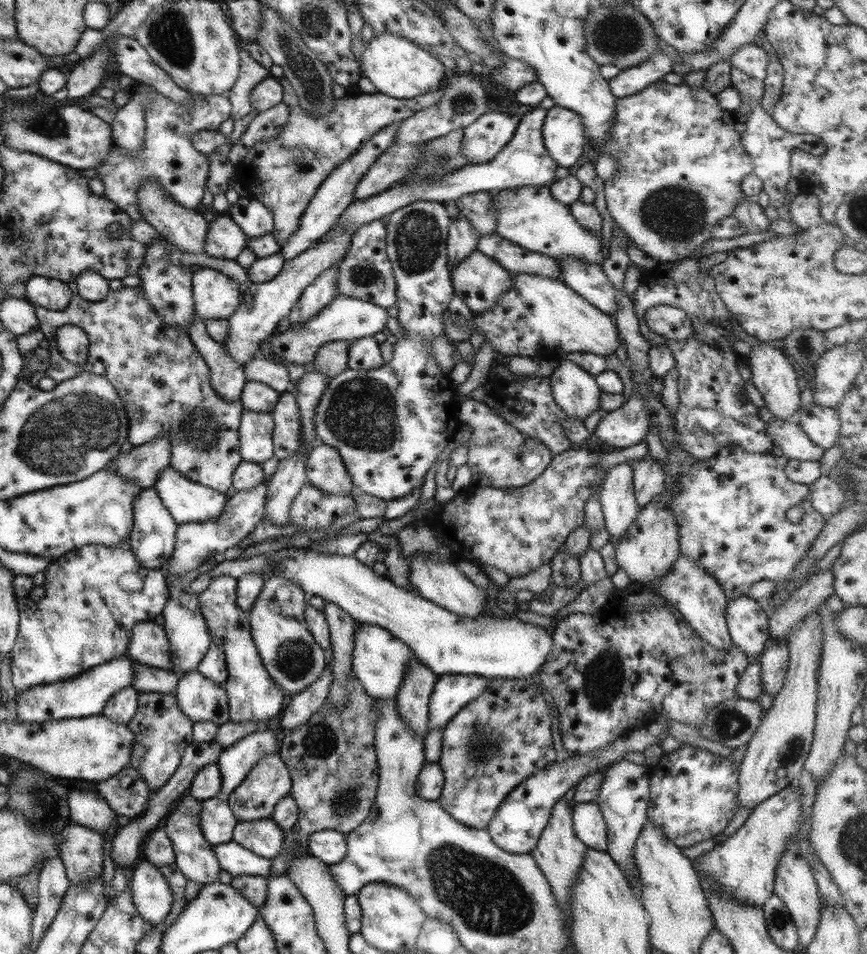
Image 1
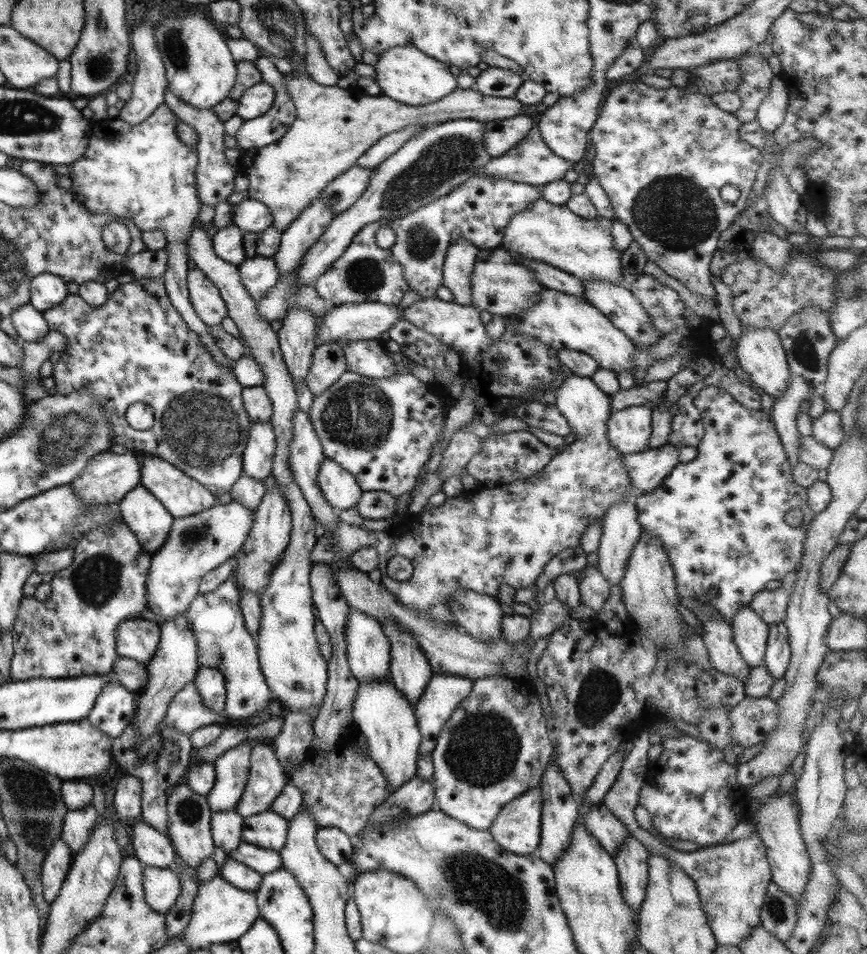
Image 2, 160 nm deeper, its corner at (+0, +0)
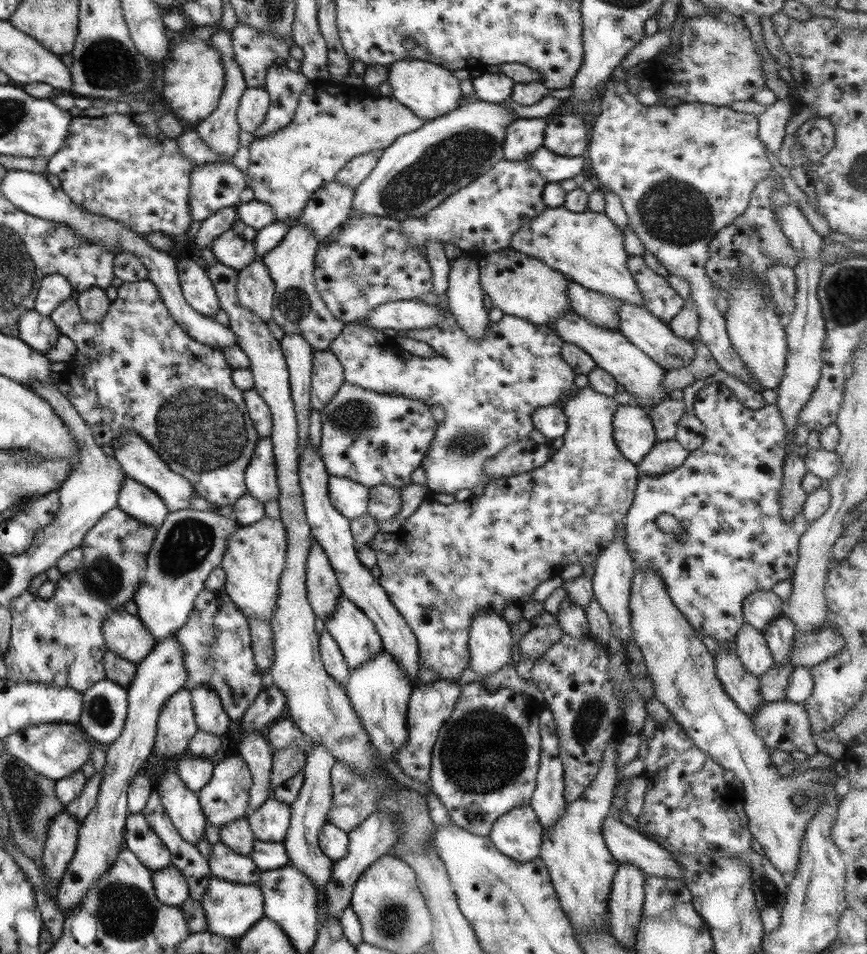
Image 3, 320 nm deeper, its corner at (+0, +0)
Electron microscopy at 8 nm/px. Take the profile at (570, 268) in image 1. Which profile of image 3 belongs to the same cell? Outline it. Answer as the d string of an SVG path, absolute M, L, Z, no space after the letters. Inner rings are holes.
M616 300L617 304L617 331L625 336L625 339L633 344L640 352L643 352L651 361L664 370L681 368L689 365L693 359L694 347L690 341L681 340L676 334L670 332L668 326L661 320L652 316L645 308L635 307L631 304Z

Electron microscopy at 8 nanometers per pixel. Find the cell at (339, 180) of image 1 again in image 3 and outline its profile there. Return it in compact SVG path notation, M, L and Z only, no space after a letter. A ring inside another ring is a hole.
M297 223L288 229L283 240L275 248L259 258L274 285L274 302L271 306L273 322L284 333L298 333L301 339L309 344L312 352L328 350L329 344L345 326L331 317L325 303L315 291L314 256L319 244L308 228Z

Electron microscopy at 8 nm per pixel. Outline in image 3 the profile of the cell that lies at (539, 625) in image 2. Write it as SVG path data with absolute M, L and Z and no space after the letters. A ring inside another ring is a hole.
M555 622L553 625L531 627L518 642L518 652L521 658L541 658L547 648L561 638L562 632Z

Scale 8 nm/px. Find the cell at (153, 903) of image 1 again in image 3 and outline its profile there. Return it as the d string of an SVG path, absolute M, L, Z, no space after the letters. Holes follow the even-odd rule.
M171 864L161 870L153 871L151 882L155 898L161 904L177 907L183 905L189 898L188 886L184 877Z

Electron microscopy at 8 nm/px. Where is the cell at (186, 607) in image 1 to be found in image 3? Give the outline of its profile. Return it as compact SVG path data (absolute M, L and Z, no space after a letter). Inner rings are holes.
M174 636L157 640L154 647L150 648L150 653L136 663L135 668L133 678L126 688L127 708L122 732L111 744L104 746L105 766L96 802L81 821L75 852L59 881L55 905L63 914L81 902L93 881L109 868L117 851L122 848L123 830L128 815L127 788L139 770L152 760L150 752L159 709L165 699L181 689L186 679L181 649Z

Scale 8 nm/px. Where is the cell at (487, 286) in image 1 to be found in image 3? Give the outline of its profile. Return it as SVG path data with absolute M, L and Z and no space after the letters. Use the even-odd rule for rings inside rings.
M511 247L480 257L478 280L484 296L491 300L491 306L505 316L521 318L537 326L549 326L569 313L569 302L565 298L569 279L543 264L542 260L515 252Z

